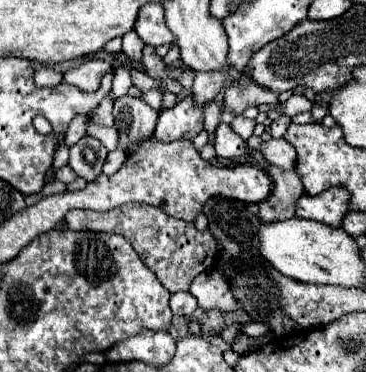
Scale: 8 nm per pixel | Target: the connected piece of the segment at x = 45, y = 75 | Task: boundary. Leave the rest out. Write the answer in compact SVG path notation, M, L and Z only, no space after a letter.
M43 66L35 72L35 84L37 86L57 86L61 84L61 74L55 72L51 66Z

